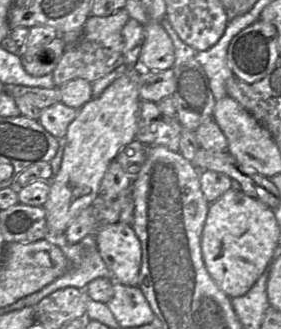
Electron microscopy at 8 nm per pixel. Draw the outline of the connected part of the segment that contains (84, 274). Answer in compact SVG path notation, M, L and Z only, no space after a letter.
M47 233L45 239L62 250L70 261L70 269L41 290L16 301L16 310L25 306L35 307L56 290L65 287L84 290L88 283L98 277L112 277L96 248L94 235L89 235L76 244L68 243L65 234L50 237Z

